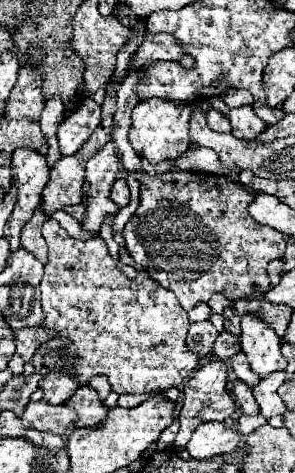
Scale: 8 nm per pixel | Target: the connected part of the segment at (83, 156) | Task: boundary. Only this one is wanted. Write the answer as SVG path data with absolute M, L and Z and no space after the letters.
M111 116L103 118L99 128L79 148L79 152L71 156L61 156L55 162L55 166L51 168L49 184L43 190L43 200L41 200L43 214L51 216L55 210L63 210L65 206L81 204L85 164L103 144L111 140L111 126L113 126L113 118Z

